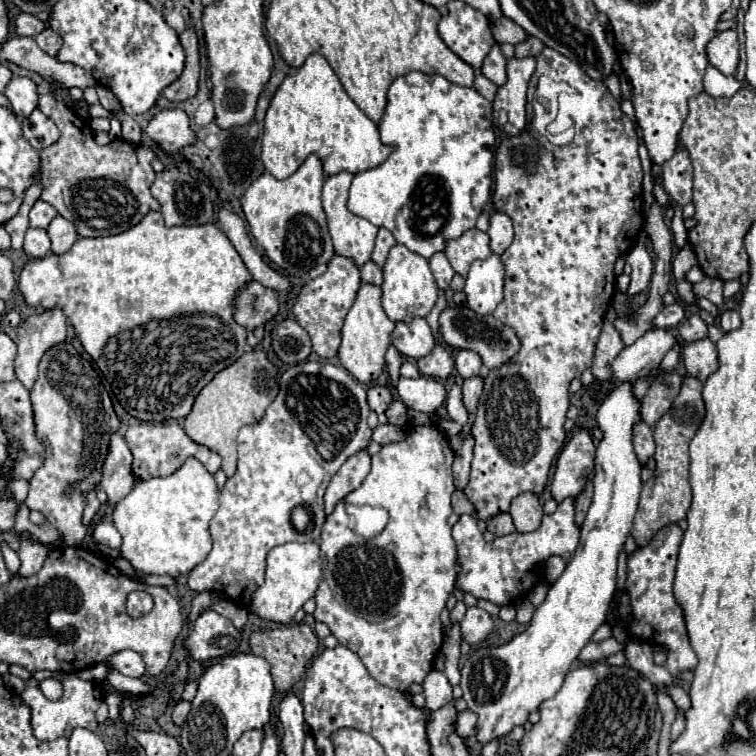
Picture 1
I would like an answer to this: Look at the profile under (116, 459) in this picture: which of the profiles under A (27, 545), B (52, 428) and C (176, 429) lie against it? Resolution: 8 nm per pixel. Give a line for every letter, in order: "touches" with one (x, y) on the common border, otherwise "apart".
A: apart
B: touches (106, 458)
C: touches (132, 455)

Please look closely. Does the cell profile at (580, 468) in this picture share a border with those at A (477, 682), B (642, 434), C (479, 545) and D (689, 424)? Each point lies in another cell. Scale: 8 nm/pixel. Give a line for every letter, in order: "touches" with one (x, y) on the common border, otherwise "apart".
A: touches (594, 457)
B: apart
C: touches (566, 497)
D: apart

